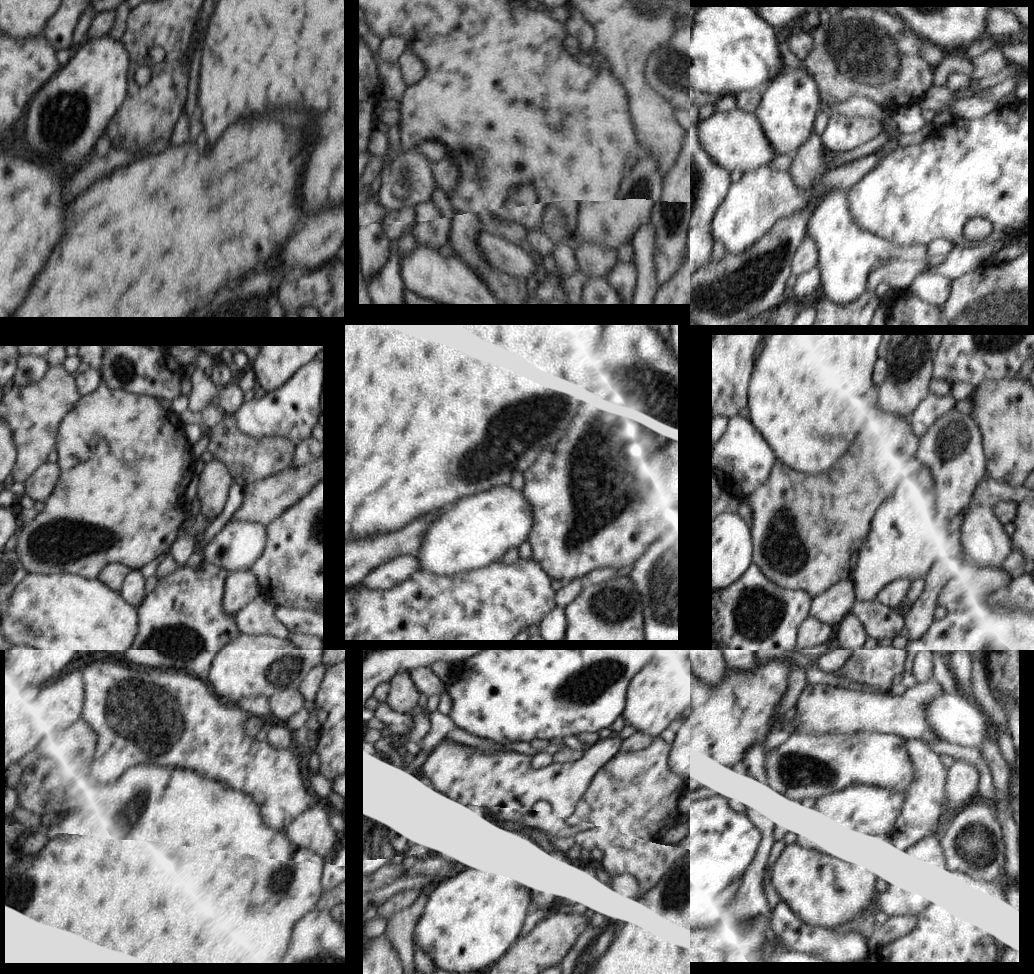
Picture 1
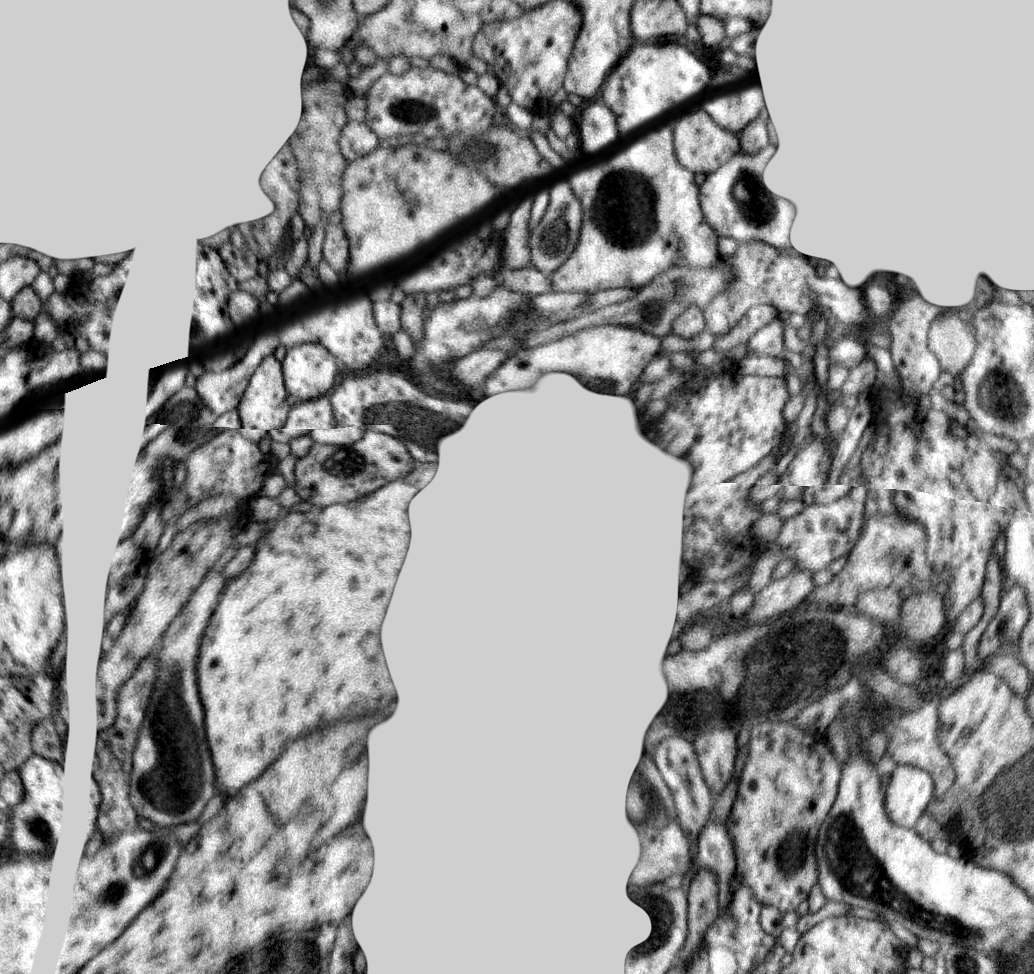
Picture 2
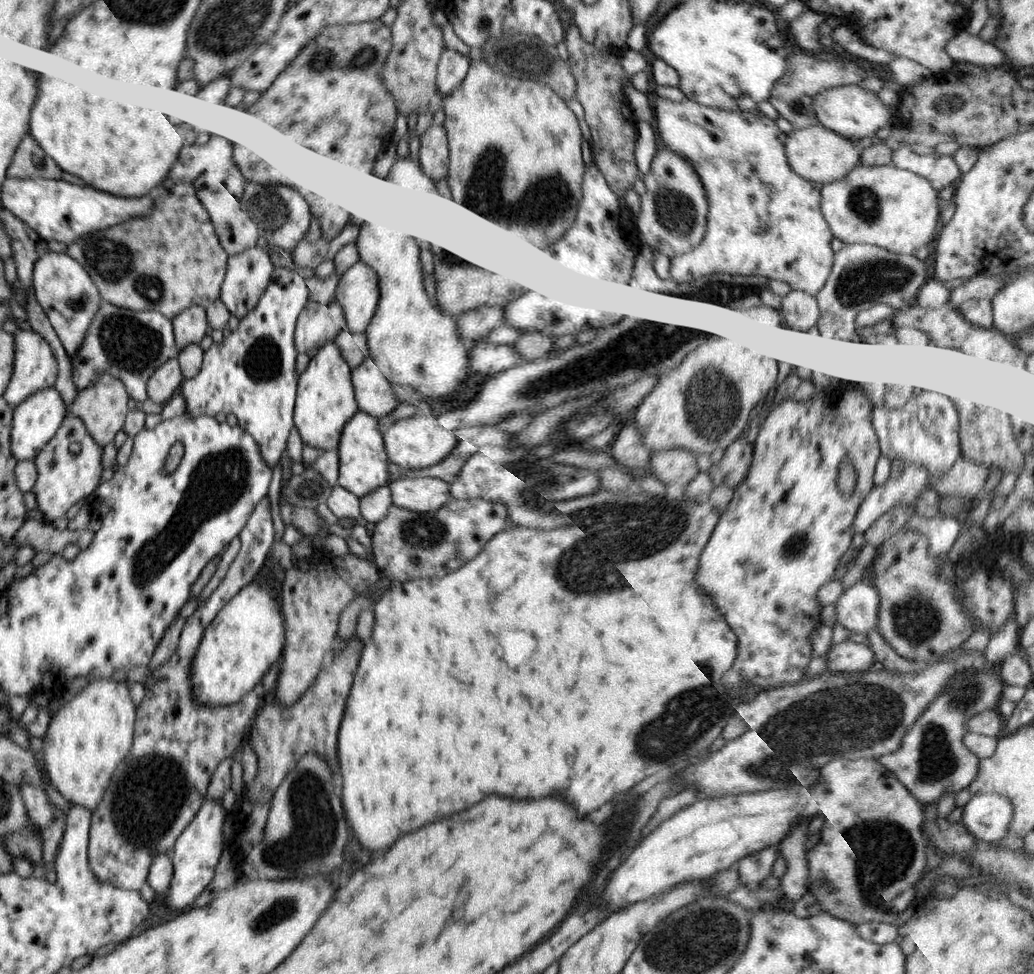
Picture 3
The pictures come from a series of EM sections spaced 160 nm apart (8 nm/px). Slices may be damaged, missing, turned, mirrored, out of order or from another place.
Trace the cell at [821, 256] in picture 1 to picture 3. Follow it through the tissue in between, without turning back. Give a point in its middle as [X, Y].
[890, 207]

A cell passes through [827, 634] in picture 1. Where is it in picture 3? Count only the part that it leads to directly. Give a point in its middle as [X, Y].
[164, 383]

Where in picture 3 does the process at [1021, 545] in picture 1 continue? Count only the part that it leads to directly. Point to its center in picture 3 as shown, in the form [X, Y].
[357, 291]

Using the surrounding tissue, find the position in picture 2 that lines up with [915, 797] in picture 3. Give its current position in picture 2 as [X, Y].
[828, 782]

